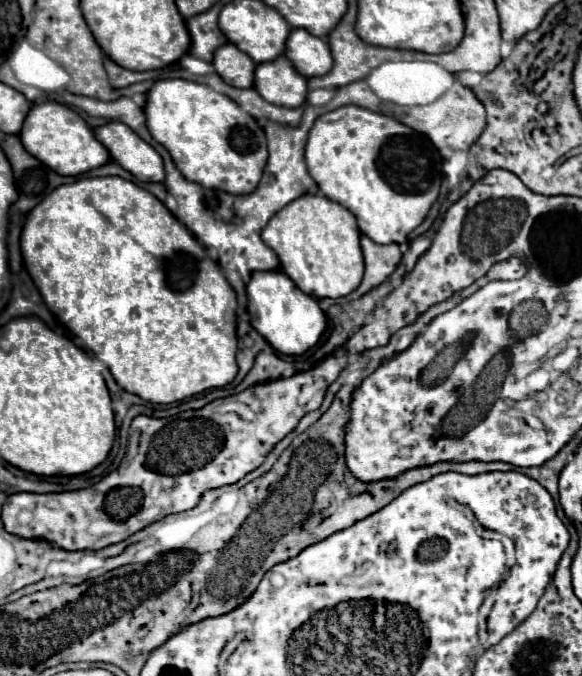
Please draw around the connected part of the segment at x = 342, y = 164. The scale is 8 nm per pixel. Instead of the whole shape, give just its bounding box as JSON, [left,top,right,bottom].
[305,104,439,244]

